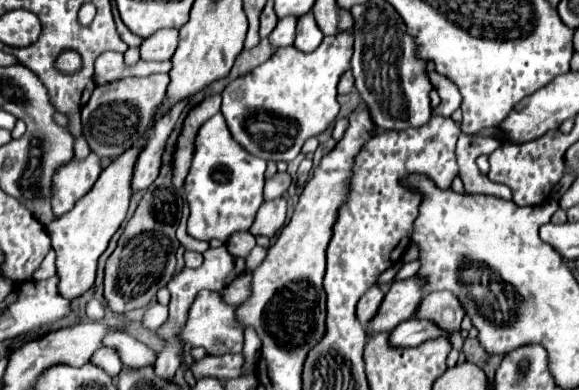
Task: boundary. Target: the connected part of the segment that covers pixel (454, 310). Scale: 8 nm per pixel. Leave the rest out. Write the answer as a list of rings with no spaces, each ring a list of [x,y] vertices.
[[[438,291],[438,293],[424,295],[414,317],[432,321],[438,329],[452,335],[452,333],[460,331],[460,321],[464,317],[464,309],[460,307],[458,299],[450,291]]]

